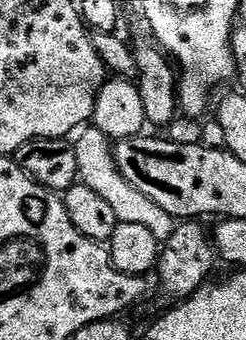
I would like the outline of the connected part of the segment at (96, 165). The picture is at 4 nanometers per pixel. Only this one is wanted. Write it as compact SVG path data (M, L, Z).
M94 128L84 129L78 138L79 142L74 143L74 148L79 165L79 182L93 188L93 192L98 192L111 205L113 212L117 212L119 223L141 224L145 228L149 228L149 232L153 232L153 236L157 236L160 244L165 244L169 240L169 236L173 236L177 225L176 219L170 218L165 212L165 208L161 208L161 204L153 204L153 200L149 200L149 196L141 196L141 192L137 192L137 188L133 188L133 184L129 184L129 180L125 180L125 176L121 176L115 163L112 139L108 138L103 131Z

